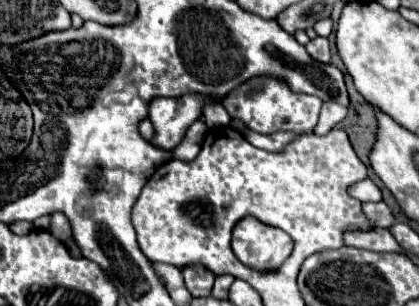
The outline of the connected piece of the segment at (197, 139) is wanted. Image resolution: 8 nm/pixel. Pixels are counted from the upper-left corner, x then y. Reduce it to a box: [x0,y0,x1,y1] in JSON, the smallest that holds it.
[172,119,208,161]

